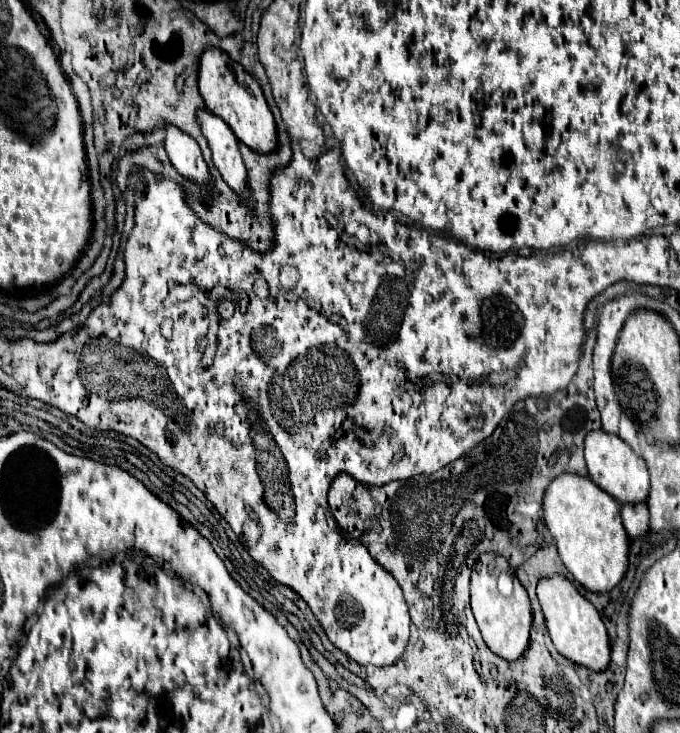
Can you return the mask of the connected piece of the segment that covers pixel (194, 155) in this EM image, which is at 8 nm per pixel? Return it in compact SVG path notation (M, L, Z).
M175 126L165 128L165 150L173 168L191 184L209 186L209 166L201 156L199 144L185 132Z

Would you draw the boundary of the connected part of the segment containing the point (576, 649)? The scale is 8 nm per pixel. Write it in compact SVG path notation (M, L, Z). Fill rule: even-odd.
M551 576L551 578L541 580L537 586L537 596L543 606L545 626L549 630L549 636L557 652L589 670L595 670L595 672L605 670L609 666L611 646L609 646L605 624L599 612L595 610L595 606L587 598L583 598L579 590L565 576Z

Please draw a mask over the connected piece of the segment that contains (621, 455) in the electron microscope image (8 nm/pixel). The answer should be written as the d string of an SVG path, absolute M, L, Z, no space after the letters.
M603 430L589 432L587 438L585 438L585 460L587 460L589 478L599 488L609 492L615 500L619 500L621 504L637 504L637 502L647 500L647 494L649 494L649 470L647 470L647 464L619 436L607 434Z

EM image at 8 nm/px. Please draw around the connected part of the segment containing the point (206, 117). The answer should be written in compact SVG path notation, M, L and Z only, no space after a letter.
M201 110L197 114L197 118L201 124L203 136L207 138L207 144L211 148L213 164L217 166L217 170L221 172L221 176L229 184L229 188L237 194L237 200L241 200L241 204L245 204L253 210L255 200L251 196L247 196L247 188L249 188L247 168L239 154L239 142L235 138L235 134L219 116L213 116L205 110Z

